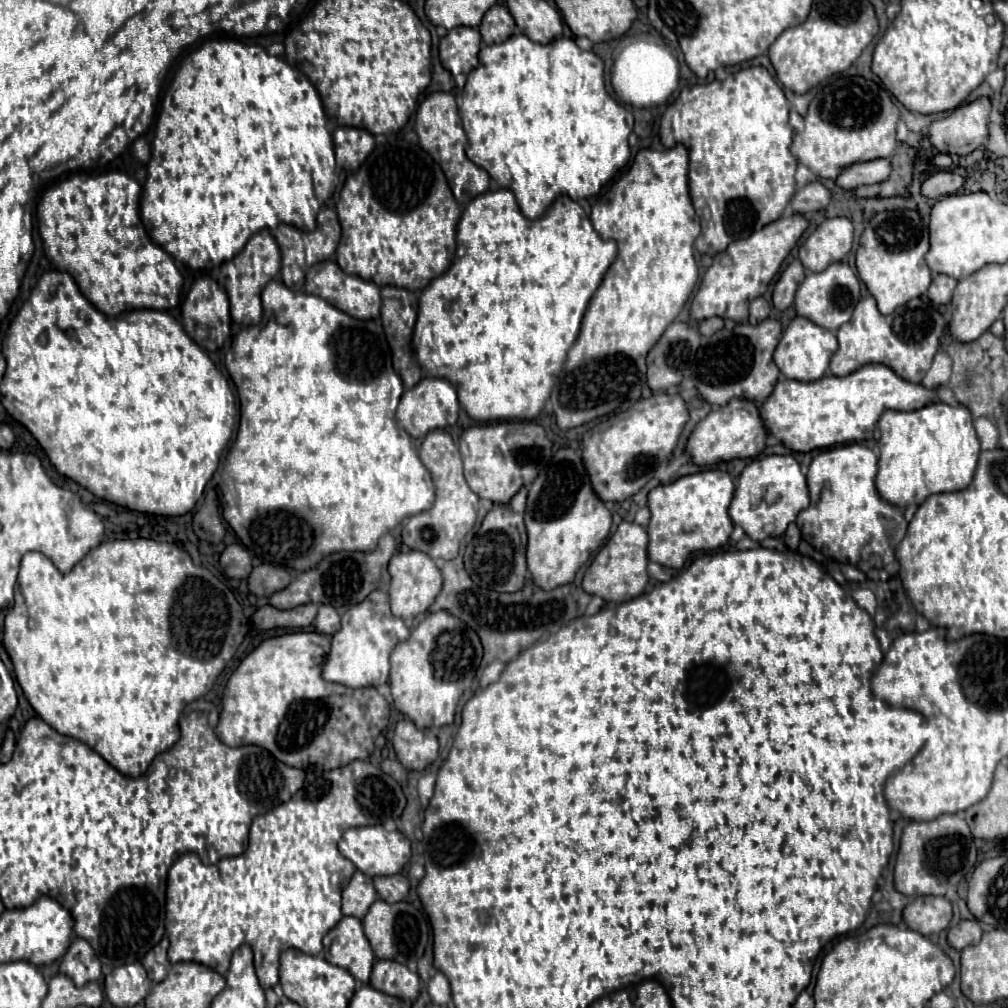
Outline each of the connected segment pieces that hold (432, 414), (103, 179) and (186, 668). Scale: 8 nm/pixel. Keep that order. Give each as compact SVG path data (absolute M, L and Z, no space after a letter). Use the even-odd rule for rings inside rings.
M426 377L416 387L404 391L400 405L396 409L396 421L412 437L424 437L432 429L444 429L444 427L454 425L458 419L458 409L460 405L458 405L456 389L446 379Z
M76 173L48 189L38 205L38 225L51 264L74 277L82 295L102 313L170 309L178 305L182 275L172 257L150 241L138 215L140 185L126 173Z
M138 537L100 543L70 573L60 573L54 563L42 553L26 553L20 561L20 573L16 581L16 603L4 619L4 647L10 655L16 682L22 687L32 709L50 727L60 731L60 735L68 735L80 739L82 743L88 743L96 753L104 755L104 759L108 759L108 763L112 763L112 767L116 767L120 773L136 777L144 775L144 771L160 751L166 751L168 747L172 747L172 743L176 743L176 723L182 709L212 689L216 677L232 659L248 629L250 625L234 593L214 573L210 573L206 567L194 565L190 561L190 555L175 542Z

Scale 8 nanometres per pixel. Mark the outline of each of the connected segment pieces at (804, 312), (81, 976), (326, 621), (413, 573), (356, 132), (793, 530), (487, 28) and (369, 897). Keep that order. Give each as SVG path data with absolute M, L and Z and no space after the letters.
M836 261L836 263L830 263L820 273L808 273L806 275L804 283L796 291L794 307L796 307L796 313L800 317L810 319L812 323L816 323L828 331L836 331L840 325L844 325L852 317L852 311L854 311L858 299L860 299L858 277L852 273L848 263Z
M76 937L72 941L72 945L68 947L66 955L60 961L60 973L70 977L76 987L82 987L90 981L100 979L100 975L102 975L100 961L86 939Z
M320 605L318 615L316 615L316 631L324 635L334 635L340 629L340 615L332 605Z
M408 551L408 553L396 553L390 563L388 563L388 573L392 577L390 581L390 605L392 613L400 619L410 619L418 617L420 613L428 611L428 607L434 603L436 595L440 593L442 587L442 575L440 569L436 567L434 559L424 555L422 551Z
M338 127L334 131L336 165L344 171L356 171L374 147L372 133L356 127Z
M790 523L790 525L788 525L786 535L784 535L784 541L786 541L786 545L788 545L792 551L798 547L798 543L800 543L800 531L798 531L796 523Z
M492 5L492 7L486 11L486 15L484 15L478 31L480 31L482 41L484 41L486 45L502 43L504 39L508 39L508 35L514 35L516 23L514 23L514 19L512 19L512 15L508 13L506 7L502 7L502 5Z
M356 871L342 891L342 913L352 915L356 919L364 919L368 913L368 907L378 899L376 889L372 885L372 877L364 875L362 871Z

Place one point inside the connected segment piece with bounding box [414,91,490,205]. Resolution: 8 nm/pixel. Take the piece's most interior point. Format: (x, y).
(438, 125)

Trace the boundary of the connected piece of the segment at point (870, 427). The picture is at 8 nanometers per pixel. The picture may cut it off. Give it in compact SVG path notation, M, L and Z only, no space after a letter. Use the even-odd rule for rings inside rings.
M870 363L846 377L822 377L812 383L804 381L778 381L772 395L766 399L764 419L772 427L772 435L782 439L792 451L814 451L842 443L858 443L870 439L880 415L886 409L914 411L934 403L938 391L924 385L910 383L898 377L890 367Z

